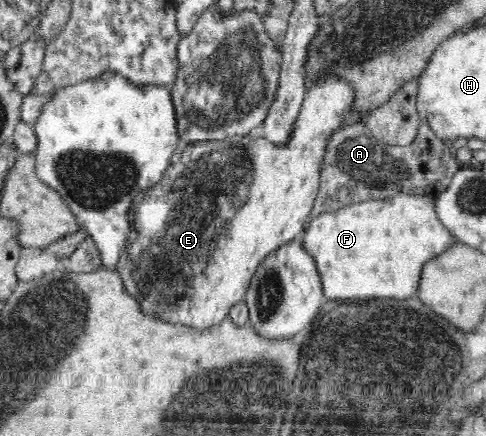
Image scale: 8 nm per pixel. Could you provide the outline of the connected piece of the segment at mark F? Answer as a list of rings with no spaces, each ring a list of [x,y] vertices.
[[[396,194],[379,201],[364,201],[346,206],[337,211],[314,216],[304,234],[304,247],[314,257],[325,299],[397,299],[416,296],[422,269],[432,258],[455,245],[458,240],[444,225],[436,211],[435,195]]]

